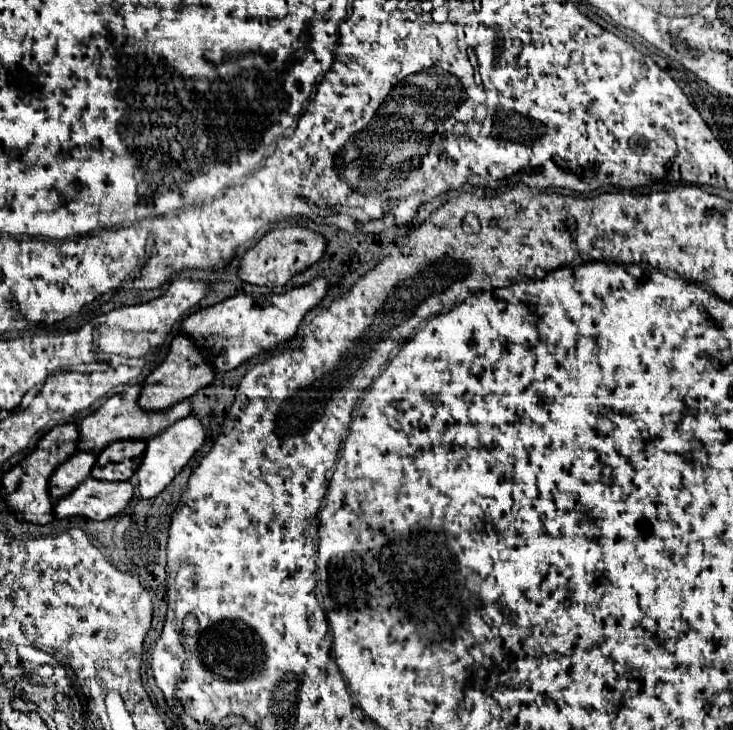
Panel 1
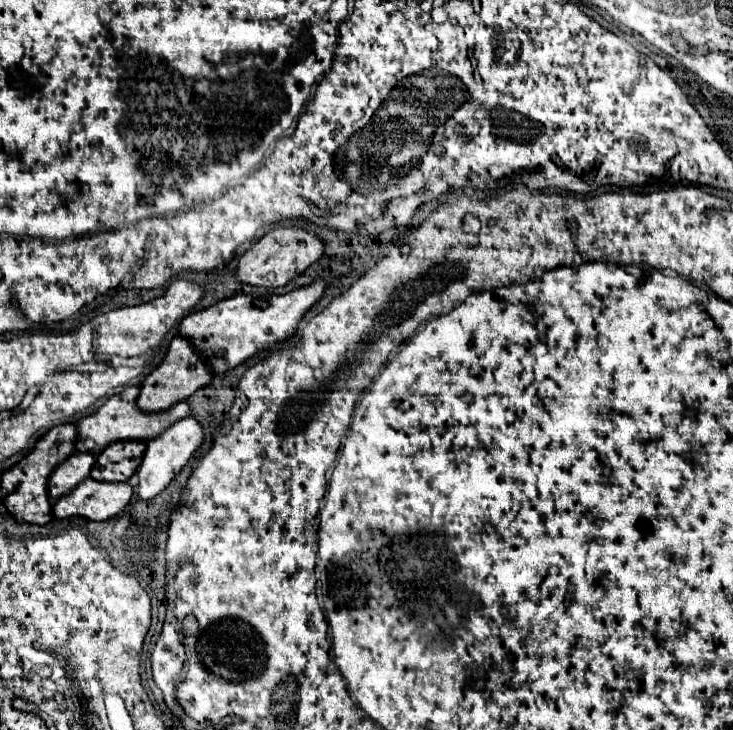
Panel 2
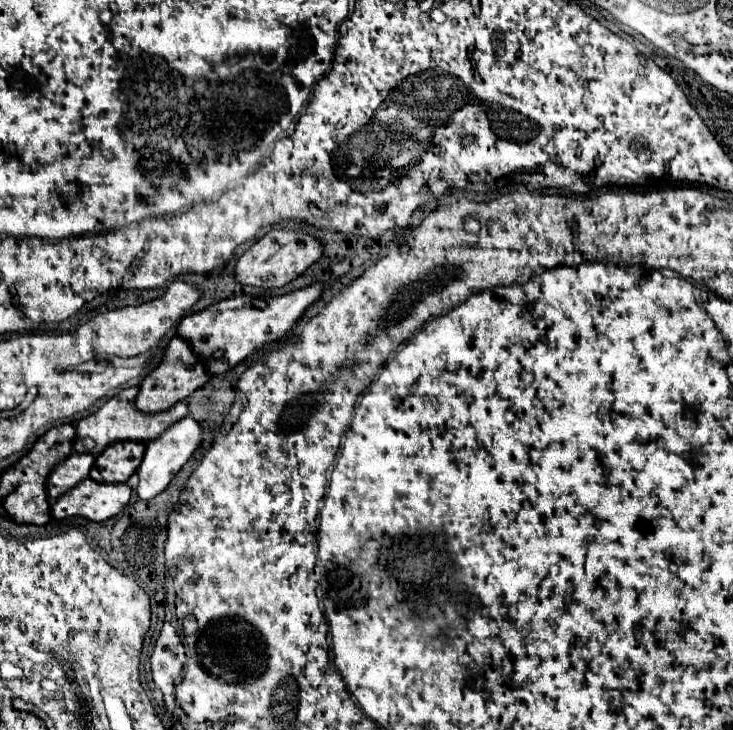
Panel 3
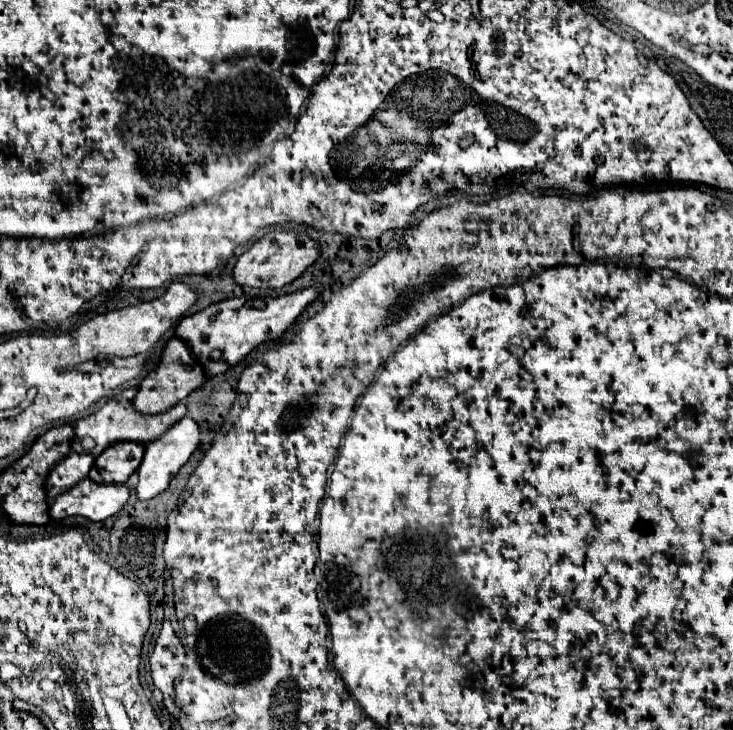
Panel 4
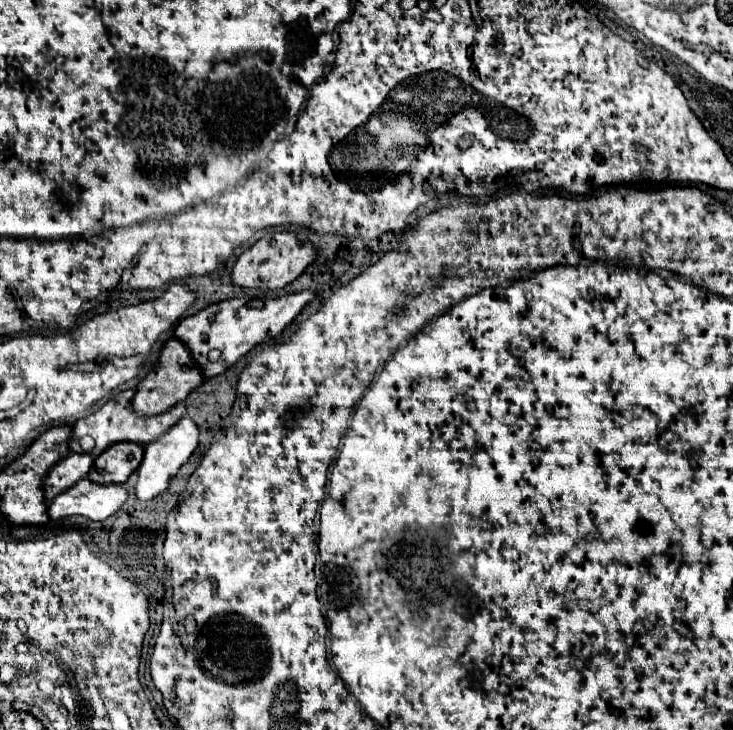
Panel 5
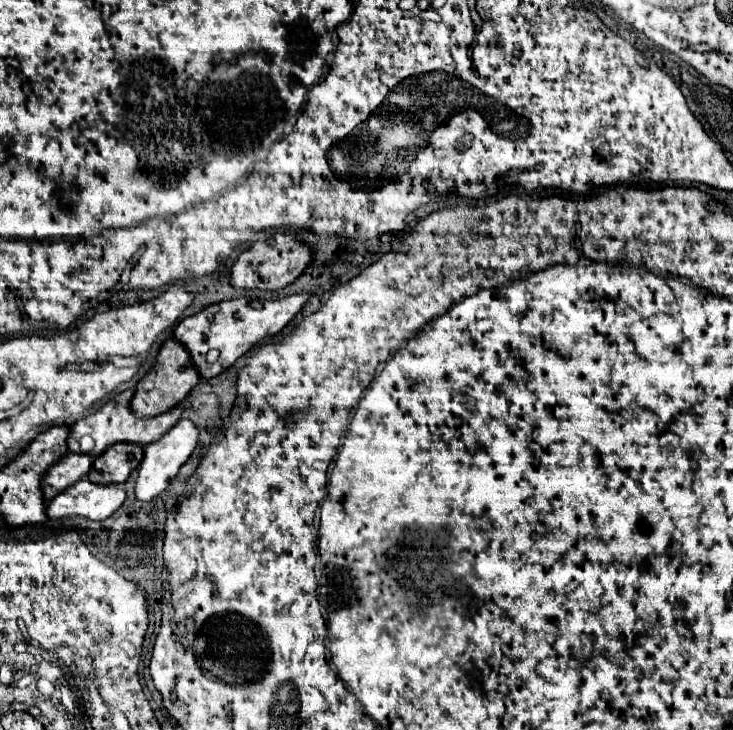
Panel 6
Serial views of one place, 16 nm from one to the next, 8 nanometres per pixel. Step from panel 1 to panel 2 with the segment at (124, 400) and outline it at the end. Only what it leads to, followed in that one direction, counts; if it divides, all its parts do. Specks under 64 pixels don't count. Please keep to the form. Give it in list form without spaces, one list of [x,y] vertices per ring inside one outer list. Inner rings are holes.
[[[138,386],[124,388],[120,394],[112,396],[110,400],[106,400],[106,404],[104,404],[98,412],[94,412],[94,414],[82,418],[82,420],[78,422],[78,426],[76,426],[76,428],[78,428],[78,442],[82,442],[82,440],[86,440],[86,438],[92,438],[92,440],[96,442],[92,454],[98,456],[98,454],[100,454],[108,444],[112,444],[112,442],[120,442],[120,440],[148,442],[148,440],[160,436],[160,434],[164,432],[164,428],[168,428],[168,426],[172,426],[174,422],[182,420],[182,418],[188,416],[188,412],[190,412],[190,410],[188,410],[188,402],[178,402],[178,404],[172,406],[170,410],[156,412],[156,414],[146,414],[146,412],[138,410],[138,406],[136,406],[136,396],[138,396],[138,392],[140,392]]]

